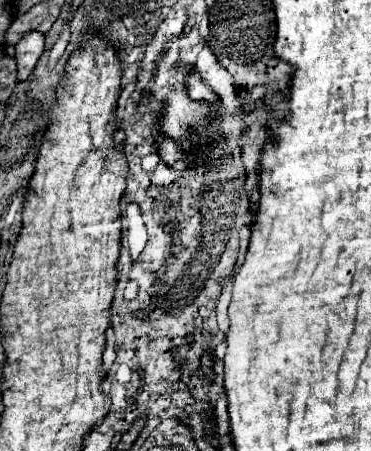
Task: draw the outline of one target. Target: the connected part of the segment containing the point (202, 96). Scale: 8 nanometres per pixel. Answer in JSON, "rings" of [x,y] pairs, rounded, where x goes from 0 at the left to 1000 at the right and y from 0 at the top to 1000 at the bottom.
{"rings":[[[515,155],[504,169],[504,191],[509,191],[509,213],[515,222],[553,222],[563,231],[574,231],[585,222],[585,208],[574,204],[569,191],[558,191],[542,169],[531,164],[531,155]]]}

